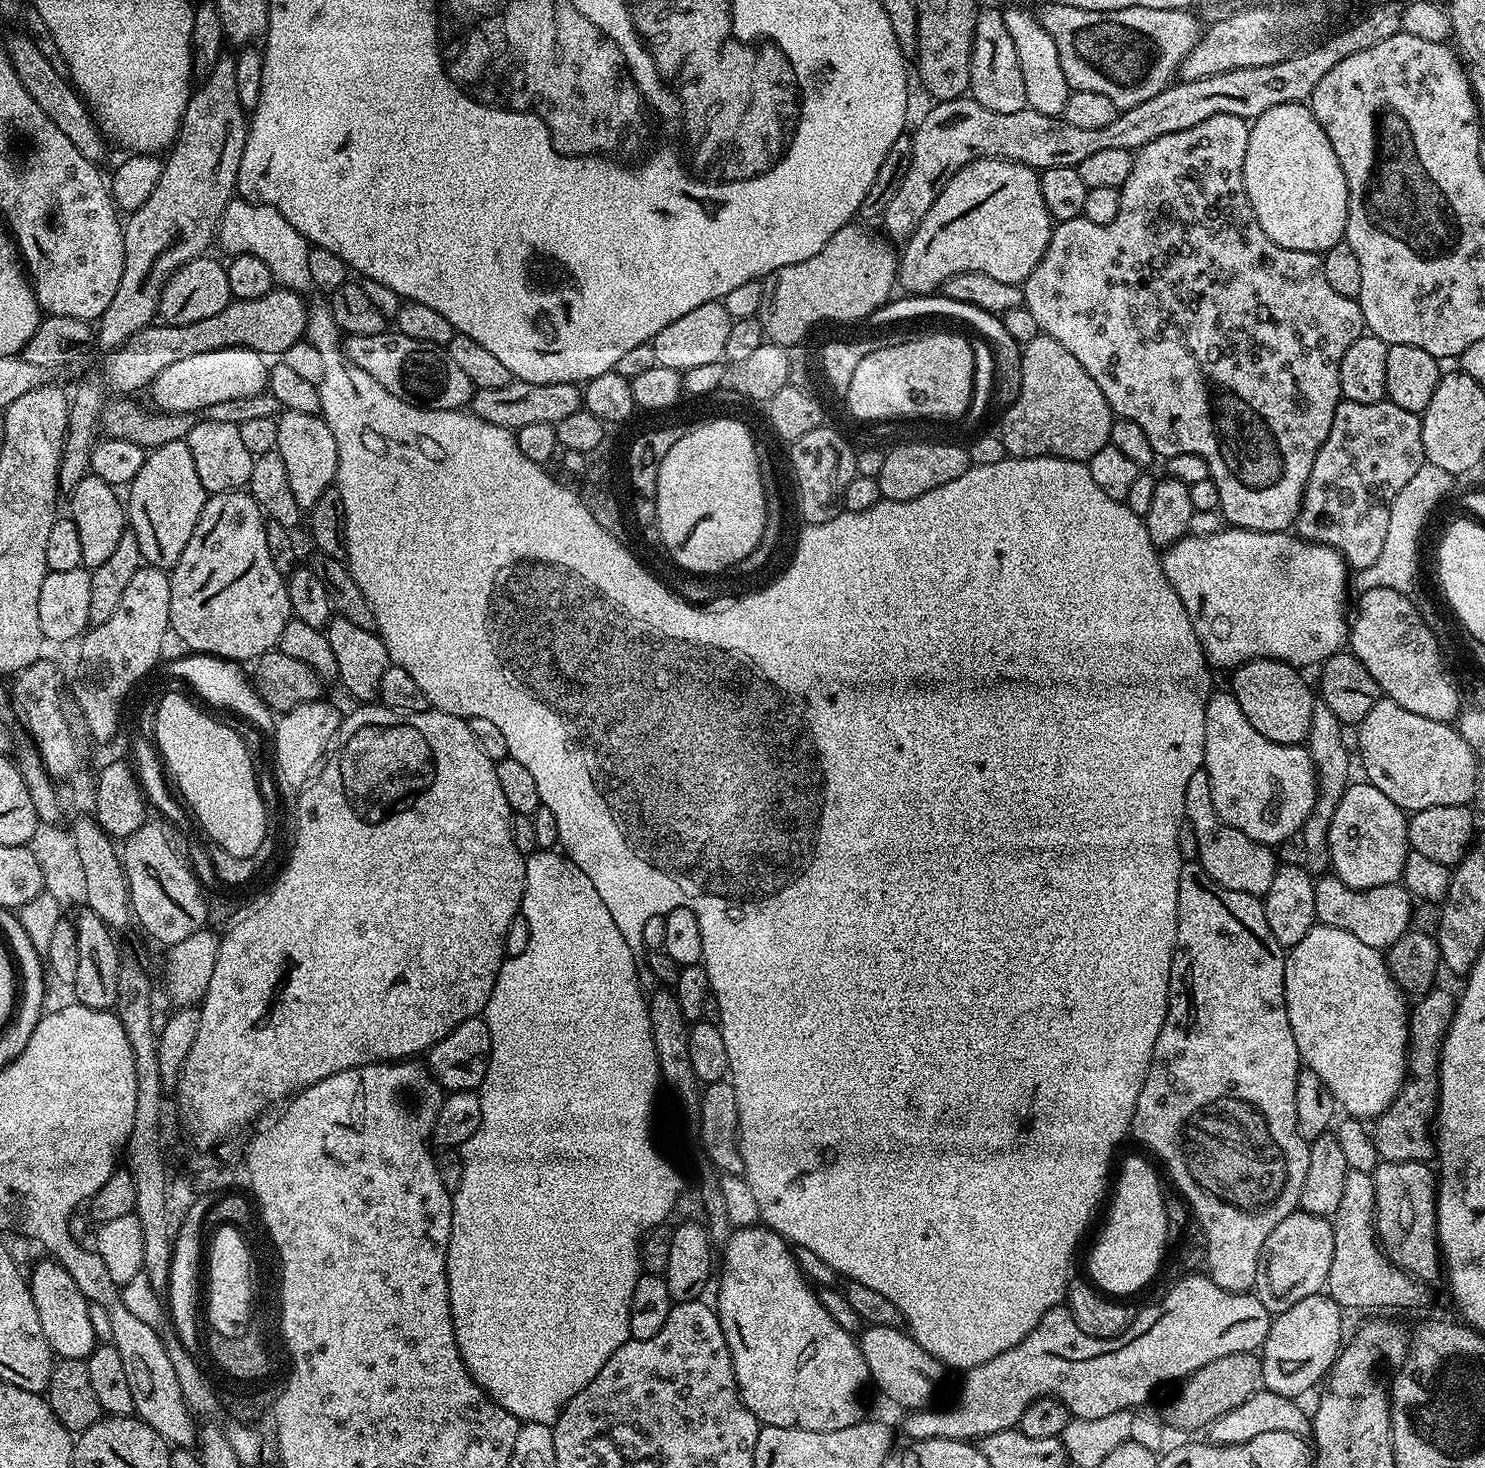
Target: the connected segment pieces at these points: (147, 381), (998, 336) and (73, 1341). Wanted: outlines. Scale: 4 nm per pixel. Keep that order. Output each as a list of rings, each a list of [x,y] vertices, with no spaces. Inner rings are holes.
[[[277,287],[262,294],[262,298],[232,300],[218,314],[202,318],[202,322],[153,323],[105,355],[108,357],[100,368],[104,375],[103,387],[112,394],[136,394],[134,392],[139,388],[147,389],[158,374],[166,370],[166,366],[174,366],[174,362],[182,362],[182,358],[194,358],[194,354],[210,354],[214,350],[248,348],[268,358],[279,357],[305,335],[306,308],[300,305],[300,300],[297,293]]]
[[[912,294],[907,298],[908,300],[896,300],[893,299],[891,302],[886,303],[881,312],[883,322],[888,326],[894,325],[895,320],[912,320],[915,316],[949,316],[952,320],[961,320],[964,324],[969,324],[970,327],[976,331],[983,339],[987,340],[992,346],[992,354],[996,357],[996,379],[994,381],[994,396],[998,401],[1001,400],[1001,405],[1007,406],[1013,404],[1018,398],[1020,393],[1020,383],[1022,382],[1022,370],[1020,369],[1020,354],[1022,351],[1021,345],[1014,342],[1014,338],[1010,338],[1010,334],[1006,334],[1006,326],[1004,325],[1003,319],[997,313],[987,312],[982,310],[978,306],[970,306],[966,302],[958,302],[952,300],[949,296],[943,294]]]
[[[44,1258],[33,1270],[32,1276],[30,1274],[30,1287],[34,1306],[38,1310],[38,1319],[42,1324],[42,1333],[51,1351],[66,1360],[87,1361],[88,1355],[98,1346],[96,1324],[92,1321],[93,1309],[82,1290],[78,1290],[74,1278],[70,1278],[67,1270],[55,1260]]]

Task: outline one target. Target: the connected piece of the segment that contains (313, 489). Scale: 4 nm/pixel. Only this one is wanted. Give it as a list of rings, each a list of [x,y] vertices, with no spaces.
[[[298,410],[281,411],[276,425],[278,442],[275,452],[286,465],[286,478],[290,482],[290,490],[301,510],[311,510],[314,502],[318,502],[318,498],[322,498],[322,494],[335,485],[338,442],[334,442],[334,434],[324,421],[323,415],[298,414]]]

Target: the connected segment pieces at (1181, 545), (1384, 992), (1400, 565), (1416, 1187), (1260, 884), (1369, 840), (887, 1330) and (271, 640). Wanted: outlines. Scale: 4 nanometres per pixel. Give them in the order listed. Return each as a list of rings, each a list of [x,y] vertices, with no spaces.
[[[1224,526],[1221,532],[1185,536],[1163,553],[1162,563],[1170,586],[1190,614],[1205,658],[1217,669],[1235,670],[1251,660],[1281,660],[1305,670],[1329,660],[1349,639],[1350,616],[1344,613],[1344,595],[1348,584],[1350,588],[1350,572],[1344,557],[1325,544],[1314,544],[1291,531],[1255,532]]]
[[[1313,926],[1306,938],[1287,949],[1284,997],[1290,1030],[1298,1042],[1303,1067],[1309,1068],[1330,1090],[1337,1105],[1352,1118],[1381,1116],[1394,1102],[1406,1079],[1410,1004],[1388,969],[1385,953],[1366,946],[1346,930]]]
[[[1425,464],[1418,474],[1398,490],[1394,502],[1390,506],[1390,523],[1386,529],[1386,542],[1382,546],[1382,554],[1370,566],[1359,569],[1354,576],[1354,584],[1360,592],[1389,588],[1405,594],[1412,594],[1416,588],[1416,575],[1420,572],[1420,535],[1424,532],[1424,523],[1428,515],[1440,504],[1440,499],[1451,490],[1454,478],[1446,470],[1438,466]]]
[[[1386,1160],[1377,1163],[1375,1172],[1371,1173],[1376,1191],[1376,1234],[1389,1257],[1399,1263],[1406,1272],[1411,1272],[1417,1280],[1429,1282],[1442,1272],[1442,1251],[1436,1235],[1436,1194],[1438,1180],[1428,1169],[1427,1163],[1419,1160],[1394,1162]]]
[[[1203,768],[1194,770],[1186,786],[1184,815],[1193,824],[1197,834],[1198,863],[1205,874],[1226,890],[1238,890],[1242,894],[1264,897],[1270,890],[1270,882],[1274,882],[1278,867],[1278,859],[1272,853],[1275,851],[1267,844],[1246,838],[1246,834],[1234,830],[1228,824],[1220,823],[1215,815],[1210,814],[1208,773]]]
[[[1349,783],[1328,831],[1328,859],[1334,875],[1347,888],[1358,892],[1394,884],[1403,877],[1409,851],[1406,812],[1372,784]]]
[[[868,1326],[859,1333],[860,1353],[868,1367],[871,1383],[888,1400],[903,1410],[920,1410],[924,1404],[924,1380],[936,1384],[946,1373],[945,1365],[935,1360],[911,1334],[890,1326]]]
[[[244,490],[217,492],[209,495],[208,501],[204,503],[202,514],[198,518],[198,526],[194,526],[194,534],[190,534],[190,542],[186,542],[186,550],[182,550],[182,558],[178,558],[175,568],[170,572],[170,618],[168,623],[171,635],[173,637],[176,635],[188,647],[185,649],[191,650],[193,653],[204,653],[237,662],[245,662],[244,660],[252,662],[263,656],[265,652],[273,651],[279,645],[282,630],[291,619],[293,619],[293,614],[286,578],[274,566],[274,562],[270,558],[270,546],[266,546],[264,511],[258,506],[256,499]]]

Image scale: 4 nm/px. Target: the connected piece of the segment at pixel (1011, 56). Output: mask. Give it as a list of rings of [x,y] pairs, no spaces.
[[[988,8],[976,17],[976,36],[972,39],[972,57],[970,58],[971,99],[976,100],[986,110],[998,110],[998,114],[1017,113],[1027,107],[1023,85],[1022,70],[1019,69],[1017,50],[1010,39],[1001,9]]]

